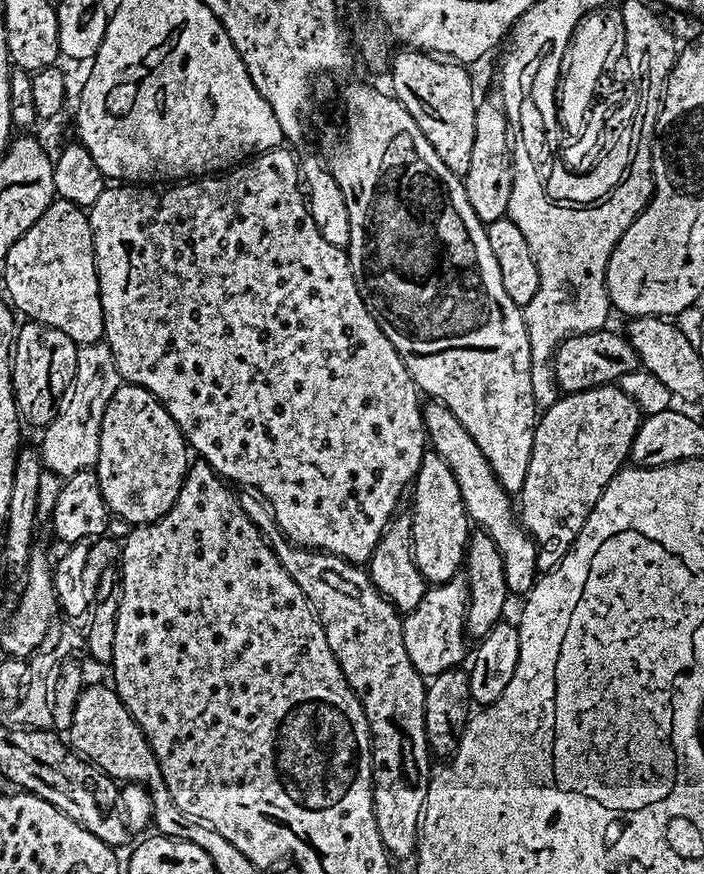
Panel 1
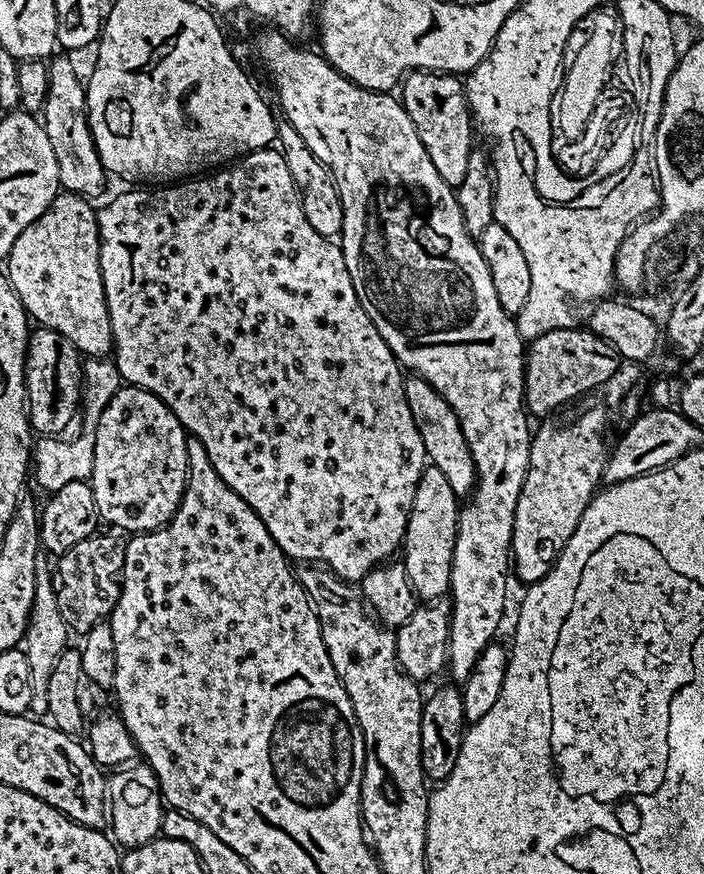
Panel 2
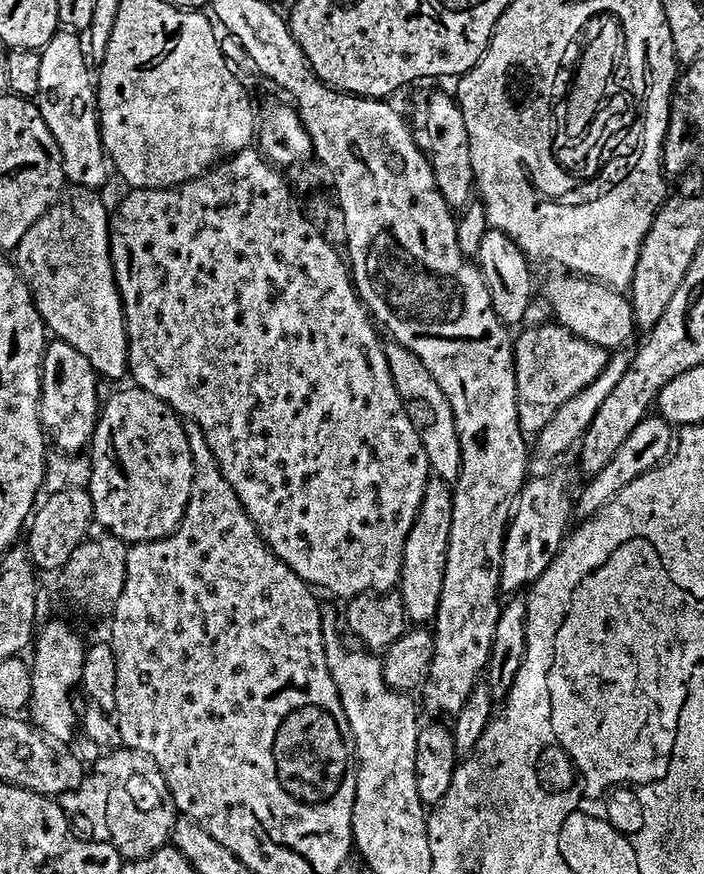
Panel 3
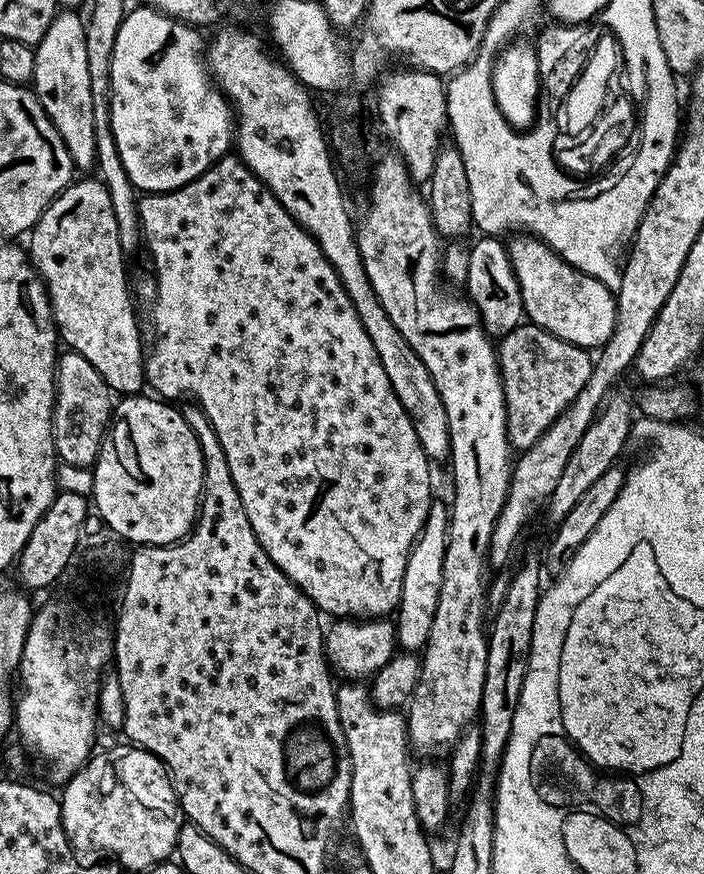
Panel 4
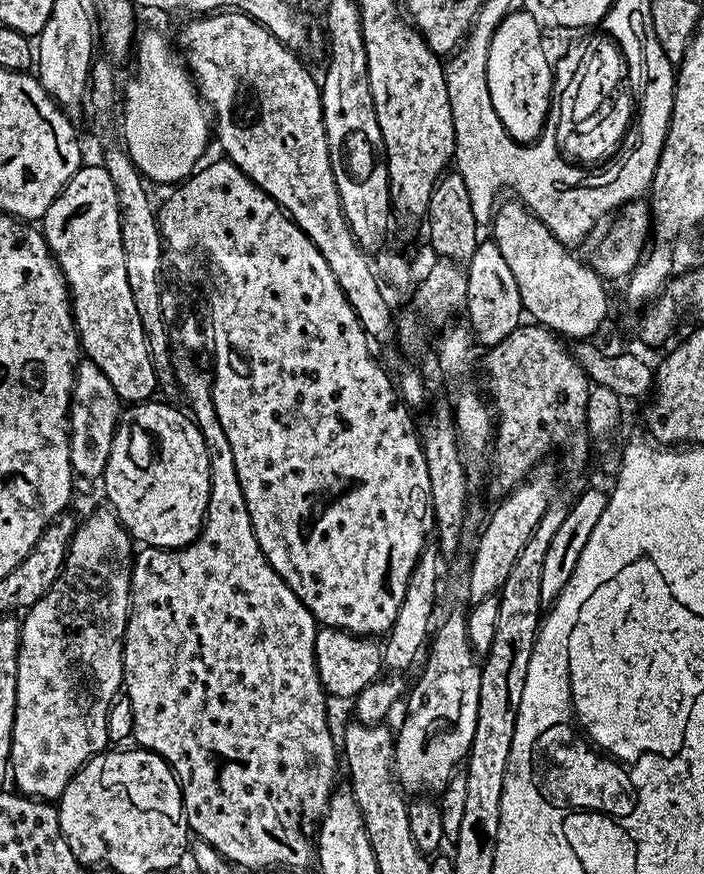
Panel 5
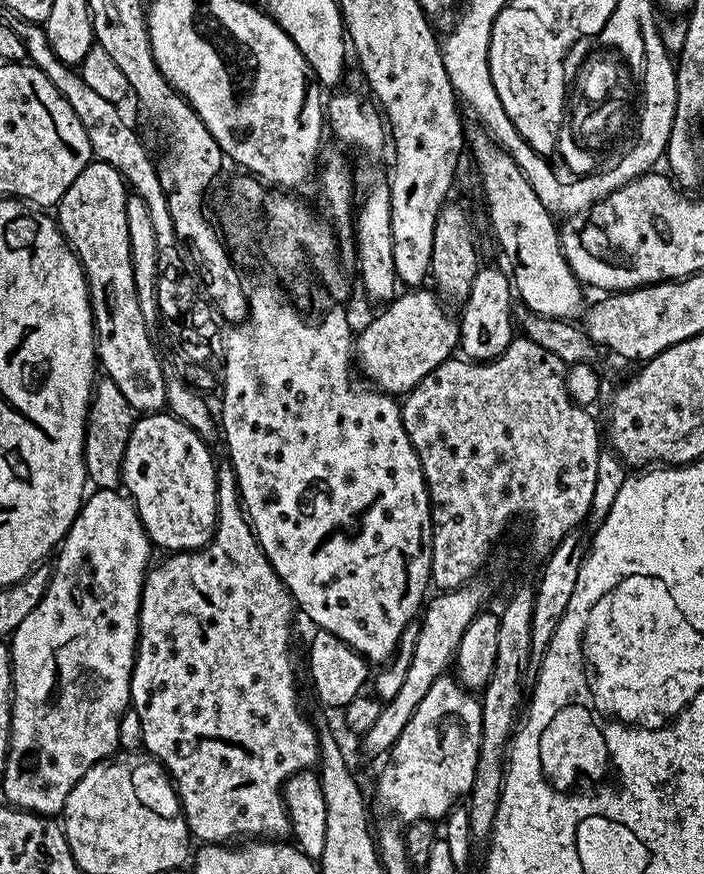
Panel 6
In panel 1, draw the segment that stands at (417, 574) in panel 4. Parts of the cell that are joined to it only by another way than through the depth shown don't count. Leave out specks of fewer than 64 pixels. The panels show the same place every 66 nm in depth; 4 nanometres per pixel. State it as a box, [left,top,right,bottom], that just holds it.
[410,450,470,585]

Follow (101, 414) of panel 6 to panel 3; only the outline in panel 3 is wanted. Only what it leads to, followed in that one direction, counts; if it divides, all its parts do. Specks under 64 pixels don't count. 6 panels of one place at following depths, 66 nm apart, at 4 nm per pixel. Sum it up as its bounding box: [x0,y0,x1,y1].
[40,338,102,454]

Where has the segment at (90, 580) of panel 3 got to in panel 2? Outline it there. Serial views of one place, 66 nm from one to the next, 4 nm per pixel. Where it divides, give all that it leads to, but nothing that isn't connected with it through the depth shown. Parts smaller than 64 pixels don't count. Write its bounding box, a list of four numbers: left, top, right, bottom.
[53,534,124,634]

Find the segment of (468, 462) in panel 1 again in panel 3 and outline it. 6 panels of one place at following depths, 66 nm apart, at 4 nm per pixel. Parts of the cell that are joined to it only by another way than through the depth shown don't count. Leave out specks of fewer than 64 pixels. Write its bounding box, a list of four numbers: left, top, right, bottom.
[384,343,462,482]

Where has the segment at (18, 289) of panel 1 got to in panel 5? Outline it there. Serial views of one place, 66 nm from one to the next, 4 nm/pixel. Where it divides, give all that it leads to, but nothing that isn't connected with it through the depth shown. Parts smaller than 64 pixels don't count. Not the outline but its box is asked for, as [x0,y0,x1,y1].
[42,164,157,402]

